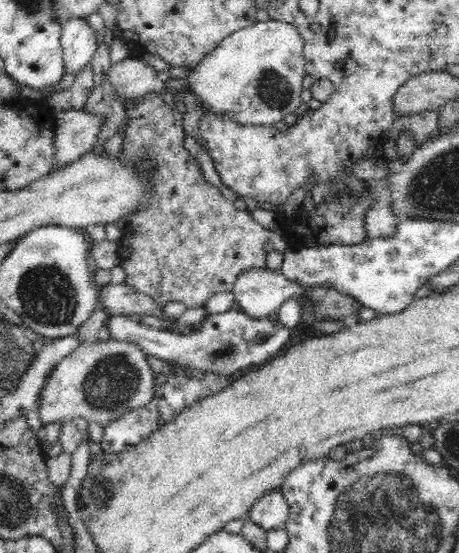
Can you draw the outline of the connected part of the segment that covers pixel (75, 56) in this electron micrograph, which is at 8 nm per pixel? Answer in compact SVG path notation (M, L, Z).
M70 18L62 25L64 71L77 75L96 54L99 47L97 33L88 25L86 18Z

